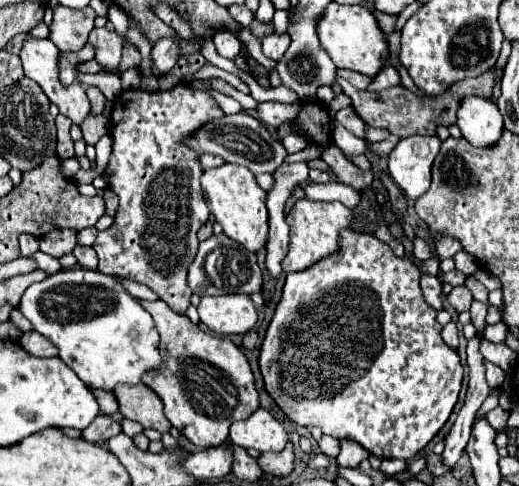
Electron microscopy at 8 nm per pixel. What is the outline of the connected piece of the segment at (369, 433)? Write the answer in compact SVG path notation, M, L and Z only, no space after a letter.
M341 230L339 236L339 250L335 254L329 254L323 258L323 262L315 262L315 266L309 266L307 270L287 274L281 300L275 308L275 314L269 322L269 328L265 332L265 340L259 350L259 370L263 374L265 390L275 400L275 404L281 408L281 412L299 426L319 426L323 434L329 434L333 438L349 438L359 442L365 450L371 450L369 454L377 458L401 458L411 460L423 446L431 442L431 438L441 430L441 426L447 422L463 380L463 366L459 362L459 356L453 348L449 348L441 338L441 324L435 320L437 310L433 310L421 292L419 286L419 270L417 266L407 258L399 258L393 254L393 250L377 240L371 232L359 232L359 230Z

